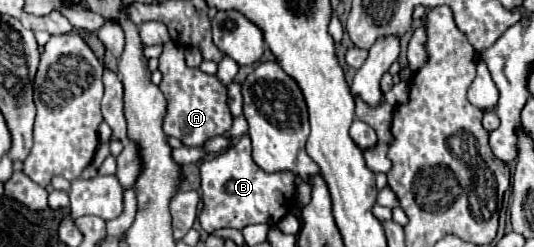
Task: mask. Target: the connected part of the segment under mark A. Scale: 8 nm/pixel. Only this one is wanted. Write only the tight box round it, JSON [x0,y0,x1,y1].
[159,42,233,146]

